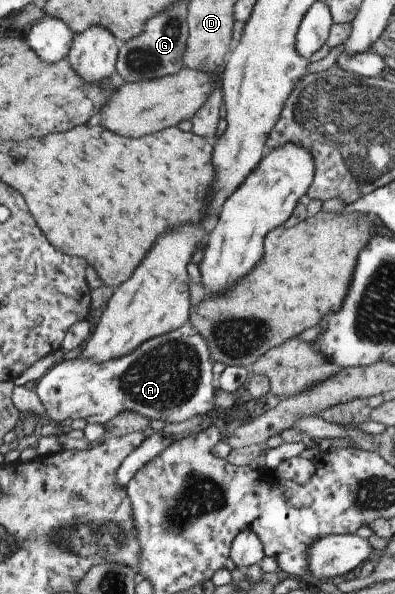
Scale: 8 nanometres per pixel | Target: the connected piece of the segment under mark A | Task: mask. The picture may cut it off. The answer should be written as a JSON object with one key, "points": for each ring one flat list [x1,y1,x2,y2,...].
{"points":[[189,322,178,331,161,335,142,344,135,352,107,362,81,357,64,360,42,378,36,391,51,418,61,422,66,418,85,418,91,424,107,426,116,416,124,412,138,412,147,418,166,423,182,423,198,416,211,414,216,408,219,389,215,386,215,360,211,358,211,347,206,338]]}

